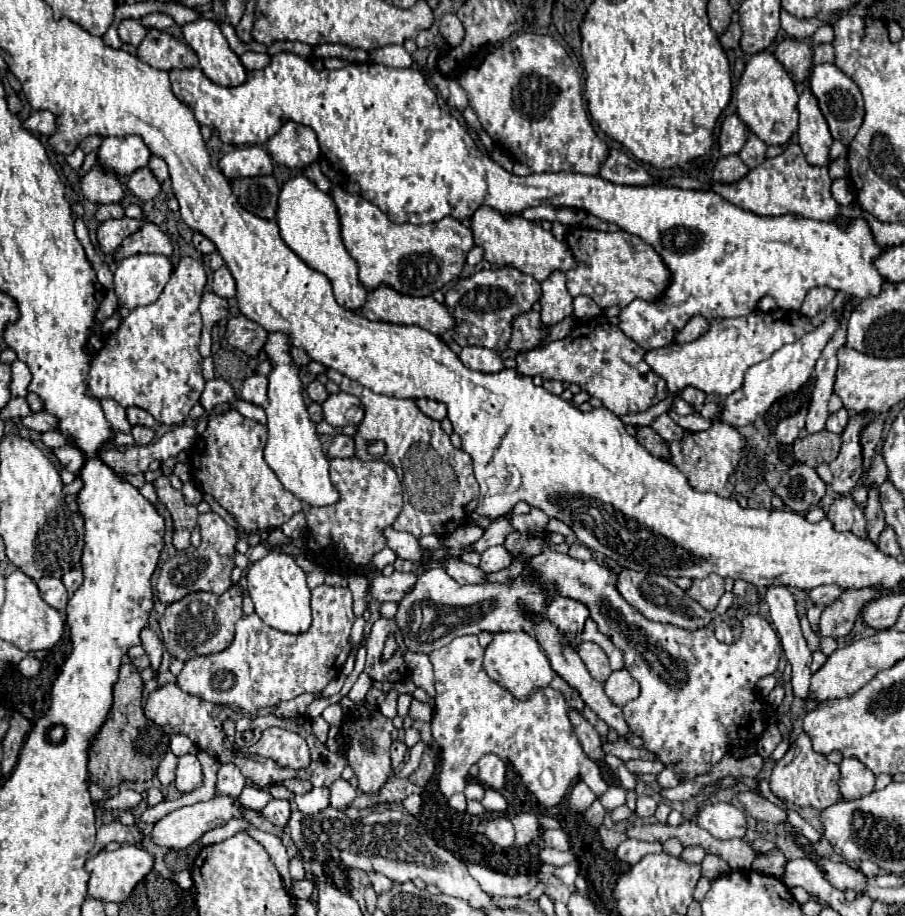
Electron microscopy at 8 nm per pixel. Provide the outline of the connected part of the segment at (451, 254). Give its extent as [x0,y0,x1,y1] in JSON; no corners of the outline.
[329,185,475,297]

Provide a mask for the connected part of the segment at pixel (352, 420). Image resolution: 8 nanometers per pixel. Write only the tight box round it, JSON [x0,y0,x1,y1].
[323,391,365,427]

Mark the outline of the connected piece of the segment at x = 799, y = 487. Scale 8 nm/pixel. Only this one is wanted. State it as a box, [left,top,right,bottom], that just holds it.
[773,465,825,515]

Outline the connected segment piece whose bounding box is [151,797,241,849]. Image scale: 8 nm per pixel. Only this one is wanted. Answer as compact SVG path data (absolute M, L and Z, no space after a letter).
M213 797L211 801L205 801L205 803L195 803L195 805L189 805L189 807L181 807L181 809L175 809L171 811L169 815L165 815L161 821L157 821L153 825L153 831L151 831L151 839L155 845L161 845L161 847L169 847L169 849L185 849L189 847L191 843L199 841L203 833L215 829L215 827L221 827L223 823L227 823L231 817L241 817L239 815L239 805L233 803L231 797Z

